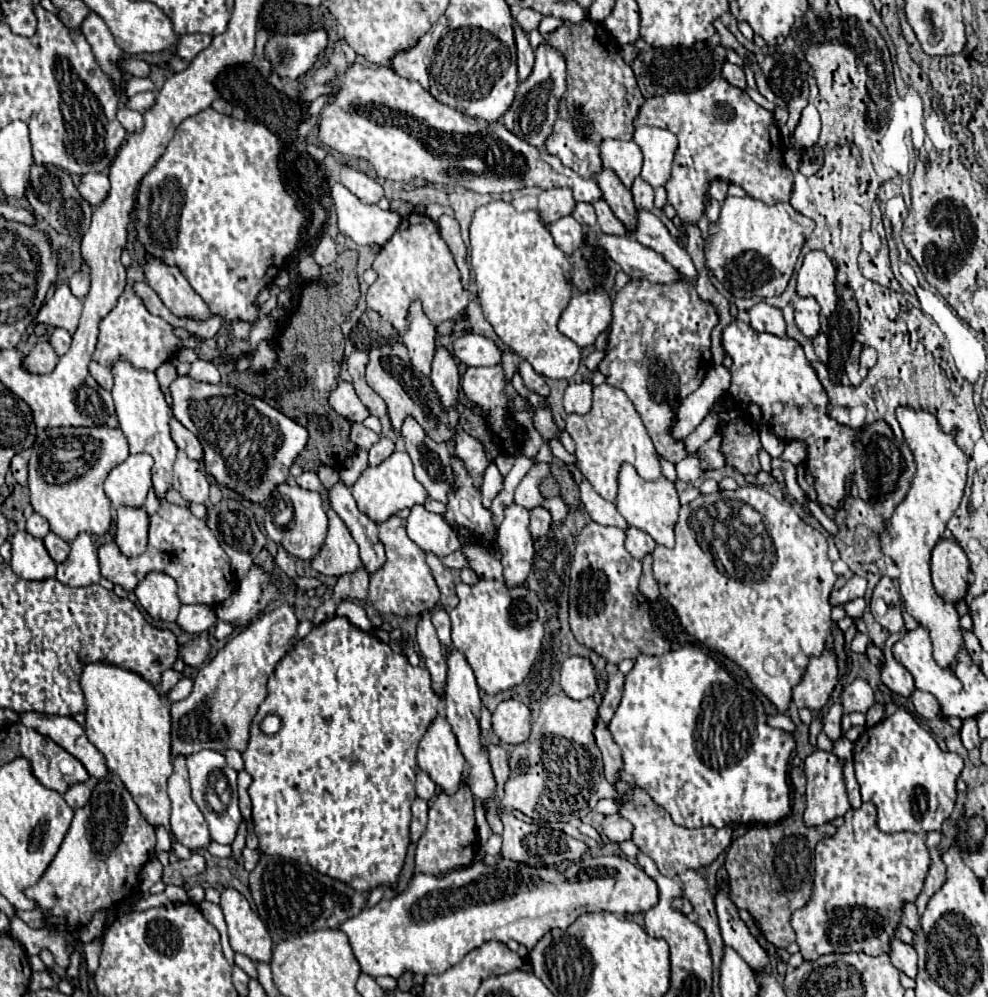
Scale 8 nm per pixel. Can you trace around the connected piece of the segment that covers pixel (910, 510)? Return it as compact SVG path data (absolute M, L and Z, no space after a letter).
M901 405L899 409L895 409L895 417L903 429L905 443L915 457L917 471L907 497L895 507L893 515L887 519L887 527L883 529L883 533L879 533L879 543L883 553L891 557L901 571L899 591L907 613L911 613L923 627L929 629L935 661L941 667L951 667L957 663L955 655L963 645L959 613L955 611L953 603L943 601L937 595L931 583L929 557L931 549L943 535L947 521L963 499L963 489L967 483L967 455L955 443L953 435L943 433L937 417L927 409L913 409L909 405Z

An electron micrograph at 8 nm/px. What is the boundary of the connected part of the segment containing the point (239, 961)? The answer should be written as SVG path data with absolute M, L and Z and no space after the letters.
M235 953L234 962L235 965L237 965L239 969L243 969L251 979L257 979L257 967L255 967L255 963L253 963L249 957L240 953Z

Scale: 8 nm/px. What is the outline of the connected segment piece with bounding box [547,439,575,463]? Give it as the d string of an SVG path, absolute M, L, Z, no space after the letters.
M549 439L547 441L547 445L551 447L551 453L557 457L557 459L561 459L563 463L575 463L575 457L573 455L569 455L565 449L563 449L563 445L561 445L561 441L559 439Z

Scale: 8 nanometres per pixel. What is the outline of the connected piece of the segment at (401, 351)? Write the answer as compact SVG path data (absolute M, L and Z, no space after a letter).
M403 343L391 345L391 347L379 347L369 351L369 365L367 365L367 383L383 397L387 403L387 413L391 417L393 429L399 433L399 425L407 417L415 417L419 425L423 425L425 433L439 443L447 443L455 437L457 425L459 425L459 413L455 407L443 409L443 403L439 401L439 395L435 393L431 379L423 377L423 373L415 373L411 369L411 359L407 355L407 347Z

